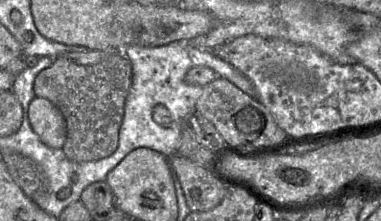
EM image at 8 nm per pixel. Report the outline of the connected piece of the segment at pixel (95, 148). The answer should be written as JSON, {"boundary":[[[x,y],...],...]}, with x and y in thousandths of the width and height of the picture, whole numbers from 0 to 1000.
{"boundary":[[[260,226],[260,231],[278,231],[286,240],[283,249],[276,253],[276,262],[265,281],[247,294],[210,294],[176,262],[152,258],[142,271],[139,290],[131,303],[102,326],[89,367],[87,403],[92,430],[97,439],[113,439],[126,448],[163,507],[176,566],[176,624],[163,674],[181,719],[199,733],[257,729],[294,701],[304,683],[312,652],[312,588],[323,557],[328,516],[331,443],[339,425],[346,380],[346,290],[344,276],[325,249],[325,231],[323,226]]]}

